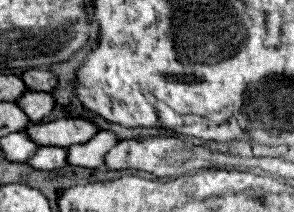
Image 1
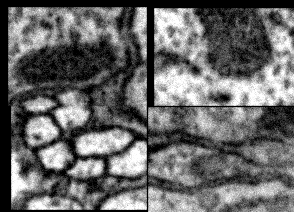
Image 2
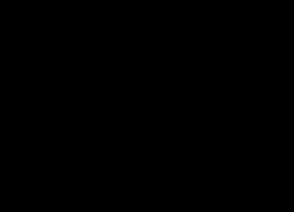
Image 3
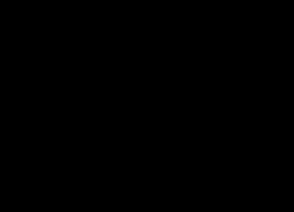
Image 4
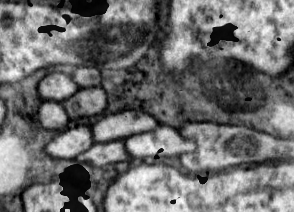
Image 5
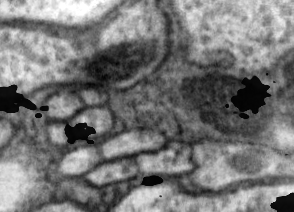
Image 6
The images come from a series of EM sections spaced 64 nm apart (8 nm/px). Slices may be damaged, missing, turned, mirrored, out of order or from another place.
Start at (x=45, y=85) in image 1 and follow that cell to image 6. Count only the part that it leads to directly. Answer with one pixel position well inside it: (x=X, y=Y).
(x=93, y=97)

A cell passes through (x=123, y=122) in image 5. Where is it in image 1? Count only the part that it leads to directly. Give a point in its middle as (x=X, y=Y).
(x=63, y=133)

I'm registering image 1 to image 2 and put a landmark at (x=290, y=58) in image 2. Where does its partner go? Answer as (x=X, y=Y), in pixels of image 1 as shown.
(x=266, y=39)

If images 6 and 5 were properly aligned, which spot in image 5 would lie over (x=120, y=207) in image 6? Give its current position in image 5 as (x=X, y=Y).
(x=120, y=186)

